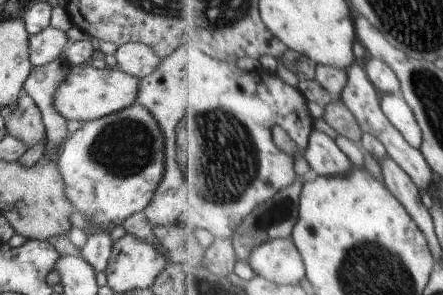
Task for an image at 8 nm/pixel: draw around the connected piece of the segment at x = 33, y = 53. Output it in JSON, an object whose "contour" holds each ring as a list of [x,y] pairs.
{"contour":[[[52,26],[28,38],[28,59],[31,67],[40,67],[45,63],[54,61],[65,48],[66,37],[59,29]]]}

